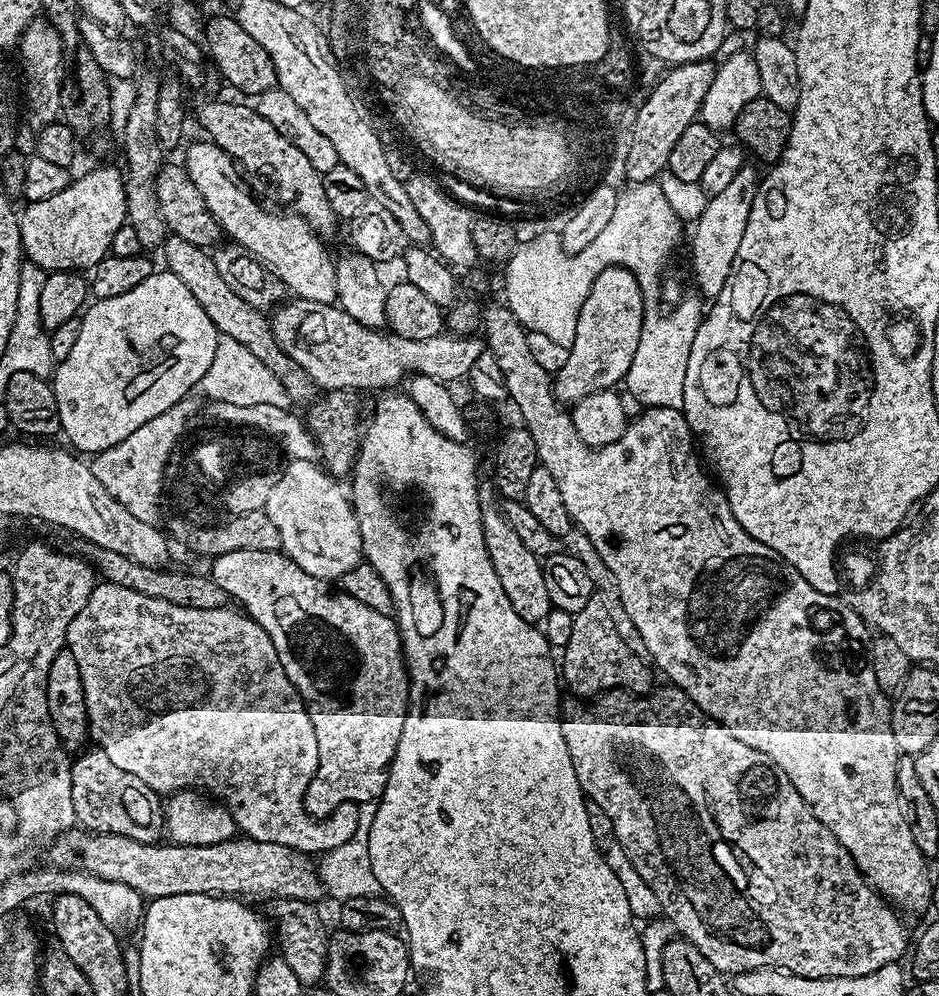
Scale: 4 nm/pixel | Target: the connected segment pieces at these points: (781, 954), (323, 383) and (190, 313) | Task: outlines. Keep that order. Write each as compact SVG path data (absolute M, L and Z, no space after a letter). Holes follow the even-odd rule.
M657 687L644 696L646 712L637 723L628 721L628 728L624 728L624 724L616 724L616 720L608 724L608 714L606 714L604 724L594 724L586 728L584 734L580 734L578 738L574 730L574 717L568 714L560 720L562 738L566 738L566 750L570 750L570 762L574 762L574 774L578 774L581 790L595 807L606 810L610 822L614 822L616 844L623 848L630 862L634 862L634 870L642 874L646 886L654 890L654 895L660 903L663 919L667 920L683 939L698 946L698 950L706 954L711 964L725 974L753 972L759 968L779 968L811 980L837 980L874 974L874 970L882 970L882 966L897 963L901 959L899 956L904 951L907 953L910 948L910 936L908 940L908 932L904 929L903 922L900 921L901 913L893 908L875 887L871 888L867 884L869 881L860 873L856 859L849 854L846 846L842 846L842 842L838 842L838 838L834 838L834 834L830 834L830 830L826 830L826 826L822 826L822 822L818 822L818 818L810 810L802 794L794 790L794 782L790 782L790 778L782 774L774 758L734 738L731 729L717 722L714 715L703 715L683 688L667 687ZM673 719L674 726L680 726L680 730L660 728L662 724L668 724ZM580 742L590 742L590 746L582 746L582 748L596 754L596 758L590 758L590 756L578 758Z
M299 298L289 299L287 302L279 305L271 313L270 323L272 325L272 333L274 338L278 342L278 346L284 349L292 361L299 366L302 370L306 370L308 377L312 379L312 383L316 385L317 389L324 390L353 390L352 388L384 388L380 390L388 390L391 384L396 384L405 379L409 373L413 372L418 376L425 376L426 378L434 378L435 380L442 380L445 382L453 382L452 380L463 381L467 377L470 366L474 366L475 359L478 358L478 354L482 354L486 350L486 345L479 335L473 334L469 336L457 336L453 334L441 334L434 338L426 338L425 340L404 340L400 336L393 336L391 334L384 335L381 331L375 328L367 328L367 326L360 324L354 318L350 317L348 313L344 312L343 309L337 306L335 303L330 304L319 304L318 302L310 302L309 300L301 300Z
M167 270L153 271L152 276L146 278L146 282L142 282L142 286L134 286L134 290L126 290L126 294L118 294L118 298L106 298L89 303L86 311L79 317L79 321L78 342L74 342L74 350L70 350L68 357L55 365L50 383L58 402L58 414L63 435L68 435L69 442L73 444L71 447L80 454L85 454L84 452L107 453L115 444L122 442L130 434L134 434L134 430L138 430L138 426L150 422L150 418L158 418L158 414L162 414L180 400L185 399L191 393L188 391L199 385L206 370L210 370L210 362L214 362L214 350L218 350L218 342L222 338L216 331L214 322L210 322L210 314L206 314L206 310L202 310L202 306L198 306L198 298L194 298L194 294L190 294L190 290L186 290L182 278L178 278L173 272Z

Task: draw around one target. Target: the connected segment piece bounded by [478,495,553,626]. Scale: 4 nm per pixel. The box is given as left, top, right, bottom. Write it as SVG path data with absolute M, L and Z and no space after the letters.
M481 495L479 501L478 522L484 531L484 545L494 566L494 574L498 574L498 582L502 582L502 590L506 590L506 598L510 598L510 606L514 606L514 614L528 624L539 625L553 609L550 593L546 591L541 557L535 556L526 546L526 542L518 538L514 526L510 526L510 522L497 505L496 508L492 505L490 497Z

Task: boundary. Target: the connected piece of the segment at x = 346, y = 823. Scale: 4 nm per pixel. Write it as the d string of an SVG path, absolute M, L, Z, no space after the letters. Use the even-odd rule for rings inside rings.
M100 582L90 594L86 606L82 606L74 622L70 622L66 648L72 653L74 662L78 662L78 674L82 674L91 739L120 769L133 770L132 744L140 743L140 760L150 771L157 772L164 780L172 776L173 789L199 790L215 798L228 809L237 829L250 840L312 850L324 832L322 848L329 852L354 838L360 816L350 816L350 803L339 805L325 820L304 811L304 795L319 766L316 729L311 725L303 699L278 660L267 630L251 616L232 606L189 608L187 604L166 602L121 584ZM178 662L188 664L190 672L198 672L202 682L202 686L196 689L201 699L198 703L200 740L196 736L187 740L180 733L180 723L196 716L197 709L190 702L174 714L156 714L150 722L138 712L138 690L160 690L158 680L164 678L160 670ZM187 744L192 748L200 744L200 768L180 765Z

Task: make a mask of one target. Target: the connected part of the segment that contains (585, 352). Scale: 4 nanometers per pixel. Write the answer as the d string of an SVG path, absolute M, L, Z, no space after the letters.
M607 268L598 274L590 294L578 314L574 342L568 347L566 366L554 374L552 392L561 403L568 404L590 394L607 392L623 381L632 366L630 336L643 337L644 291L629 268Z

